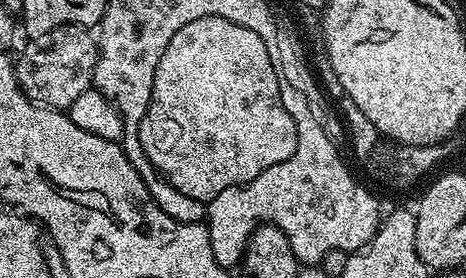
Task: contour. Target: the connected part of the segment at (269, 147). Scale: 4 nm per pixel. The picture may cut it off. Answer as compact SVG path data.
M223 17L184 23L156 63L150 106L138 125L144 155L176 191L199 203L210 203L228 187L247 185L256 175L281 167L296 151L297 127L280 99L281 86L267 38Z

